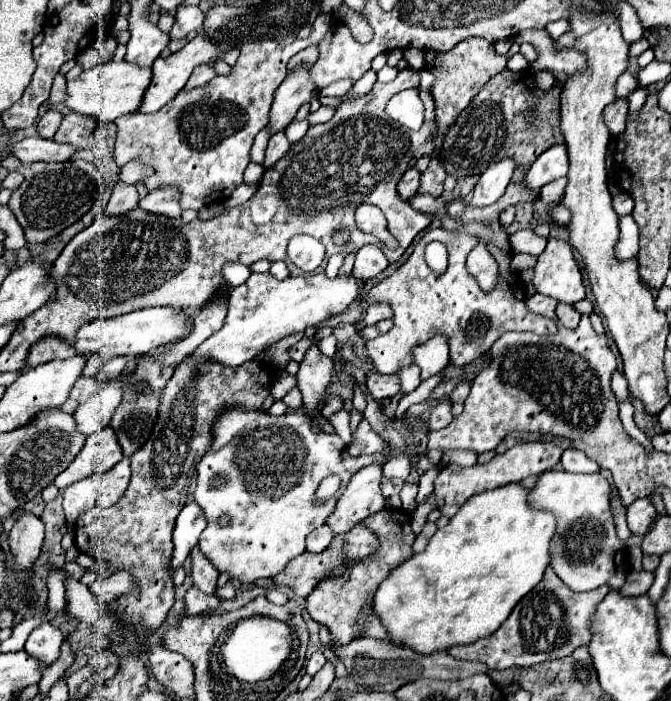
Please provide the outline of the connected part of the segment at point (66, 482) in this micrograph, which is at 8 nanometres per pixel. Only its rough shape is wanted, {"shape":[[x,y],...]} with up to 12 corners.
{"shape":[[114,431],[86,439],[70,467],[58,489],[112,469],[124,455]]}

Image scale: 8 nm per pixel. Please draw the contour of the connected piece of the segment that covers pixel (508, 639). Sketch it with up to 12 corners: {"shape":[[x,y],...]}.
{"shape":[[554,569],[504,625],[456,659],[530,667],[590,643],[606,585],[576,593]]}

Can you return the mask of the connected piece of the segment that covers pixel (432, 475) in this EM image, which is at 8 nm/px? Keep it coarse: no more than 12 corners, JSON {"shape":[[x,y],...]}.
{"shape":[[434,465],[420,475],[420,491],[416,501],[422,501],[432,493],[434,479],[440,473],[440,465]]}

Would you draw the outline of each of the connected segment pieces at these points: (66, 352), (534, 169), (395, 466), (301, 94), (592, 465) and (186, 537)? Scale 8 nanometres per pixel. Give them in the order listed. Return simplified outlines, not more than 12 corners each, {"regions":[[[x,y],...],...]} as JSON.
{"regions":[[[48,335],[30,347],[26,367],[76,355],[62,337]],[[566,143],[546,149],[526,173],[540,191],[568,173]],[[401,449],[393,455],[384,465],[384,477],[406,479],[410,459]],[[298,65],[274,93],[270,127],[284,131],[318,97],[310,67]],[[580,449],[564,451],[562,467],[570,473],[594,473],[596,461]],[[190,497],[174,529],[172,571],[206,529],[202,509]]]}

